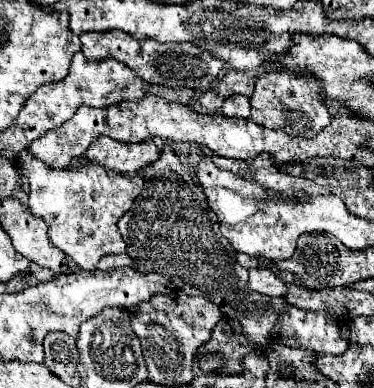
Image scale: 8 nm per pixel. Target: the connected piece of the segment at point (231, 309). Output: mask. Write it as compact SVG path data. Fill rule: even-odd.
M163 147L159 159L141 169L141 175L145 181L143 191L137 195L133 207L117 223L119 233L127 245L127 255L133 259L135 267L139 271L153 271L165 275L175 285L175 289L183 291L185 295L201 295L213 301L215 305L219 305L225 317L237 319L241 323L243 335L249 345L253 345L255 351L261 351L269 343L269 331L279 319L279 313L287 311L287 299L247 290L249 271L237 263L237 251L221 236L217 215L211 211L195 175L181 165L179 157L171 147Z

